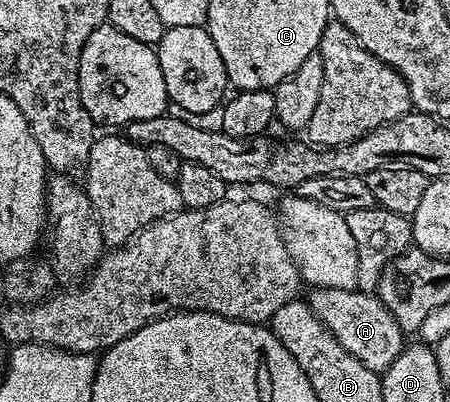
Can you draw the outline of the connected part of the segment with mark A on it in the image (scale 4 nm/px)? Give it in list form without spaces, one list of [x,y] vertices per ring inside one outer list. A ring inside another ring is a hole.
[[[313,289],[307,297],[311,311],[339,339],[339,343],[355,355],[367,368],[375,374],[384,373],[391,363],[401,354],[407,344],[406,334],[401,332],[399,323],[395,323],[395,315],[387,311],[387,307],[372,293],[363,293],[360,289]]]

